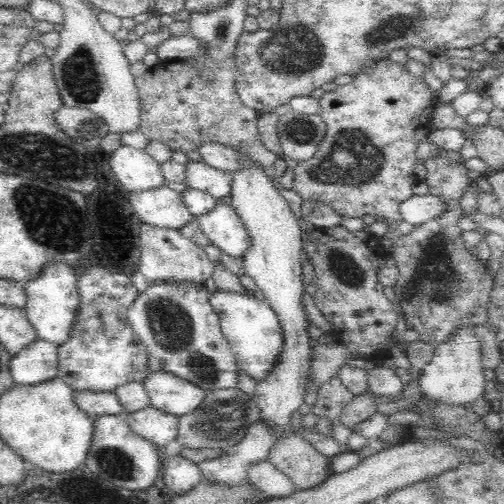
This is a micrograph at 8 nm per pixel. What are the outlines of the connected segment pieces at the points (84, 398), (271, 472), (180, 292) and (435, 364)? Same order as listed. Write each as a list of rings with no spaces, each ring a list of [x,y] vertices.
[[[74,391],[76,406],[92,418],[96,415],[117,415],[125,411],[114,391]]]
[[[267,459],[255,462],[248,468],[248,480],[267,498],[282,498],[296,491],[291,478],[277,470]]]
[[[148,281],[148,287],[128,307],[127,317],[134,333],[145,344],[148,354],[161,361],[161,368],[186,379],[206,392],[237,386],[239,366],[221,332],[220,317],[210,304],[203,283]]]
[[[466,326],[452,334],[450,340],[434,347],[432,360],[422,367],[418,382],[422,394],[428,399],[446,405],[467,407],[484,394],[484,366],[482,366],[482,342],[475,334],[475,328]]]

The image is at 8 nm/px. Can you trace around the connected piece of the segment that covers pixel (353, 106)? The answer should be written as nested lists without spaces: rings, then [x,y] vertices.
[[[384,57],[379,63],[370,65],[369,67],[362,67],[358,72],[351,74],[352,82],[344,85],[336,85],[331,91],[326,91],[319,99],[318,114],[326,123],[327,129],[324,138],[320,141],[314,156],[308,160],[301,160],[294,162],[292,169],[294,178],[292,183],[292,191],[298,193],[303,200],[317,200],[328,204],[341,218],[362,218],[364,215],[372,217],[384,217],[390,223],[400,224],[402,216],[400,215],[400,204],[404,200],[408,200],[413,196],[413,186],[420,180],[414,173],[414,166],[419,158],[416,156],[417,144],[429,134],[431,128],[429,123],[434,107],[439,103],[436,92],[432,91],[423,77],[416,77],[406,69],[406,65],[393,62],[388,57]]]

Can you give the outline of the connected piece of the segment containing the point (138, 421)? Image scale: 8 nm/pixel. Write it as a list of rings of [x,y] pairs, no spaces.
[[[151,404],[127,413],[127,423],[132,432],[156,446],[166,446],[177,438],[179,416],[168,414]]]

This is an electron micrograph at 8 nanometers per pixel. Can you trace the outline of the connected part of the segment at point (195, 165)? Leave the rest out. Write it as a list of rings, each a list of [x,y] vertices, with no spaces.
[[[189,161],[185,164],[185,183],[190,188],[211,194],[214,199],[230,196],[232,175],[204,162]]]

